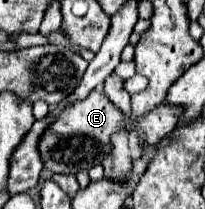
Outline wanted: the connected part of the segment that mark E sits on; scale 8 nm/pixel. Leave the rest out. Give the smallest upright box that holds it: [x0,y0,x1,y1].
[38,88,128,174]

